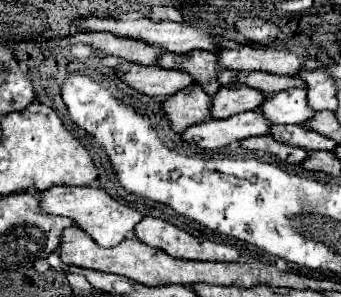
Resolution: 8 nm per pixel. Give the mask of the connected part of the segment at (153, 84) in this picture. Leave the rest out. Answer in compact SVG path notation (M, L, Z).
M122 61L116 67L116 73L128 87L150 97L170 97L176 91L194 83L192 77L188 77L188 73L168 71L156 65L142 67L142 65L134 65L128 61Z

